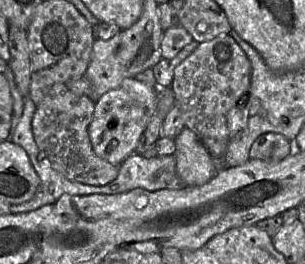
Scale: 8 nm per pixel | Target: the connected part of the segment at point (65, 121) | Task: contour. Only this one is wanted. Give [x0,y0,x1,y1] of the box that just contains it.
[31,84,120,186]

